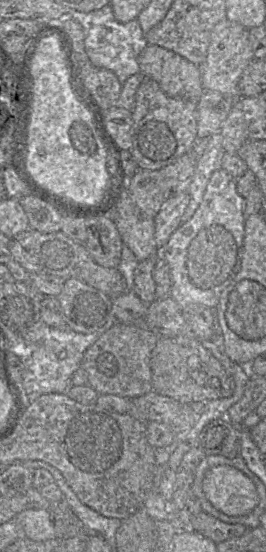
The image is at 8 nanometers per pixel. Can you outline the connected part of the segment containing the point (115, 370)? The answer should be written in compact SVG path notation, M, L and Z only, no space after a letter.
M113 325L84 353L82 368L88 374L88 385L98 394L118 395L128 399L152 391L150 354L159 337L155 332L135 325Z

